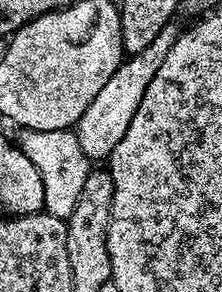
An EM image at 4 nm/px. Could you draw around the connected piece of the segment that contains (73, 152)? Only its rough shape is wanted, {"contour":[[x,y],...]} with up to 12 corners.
{"contour":[[21,128],[47,214],[67,220],[92,170],[73,130]]}

